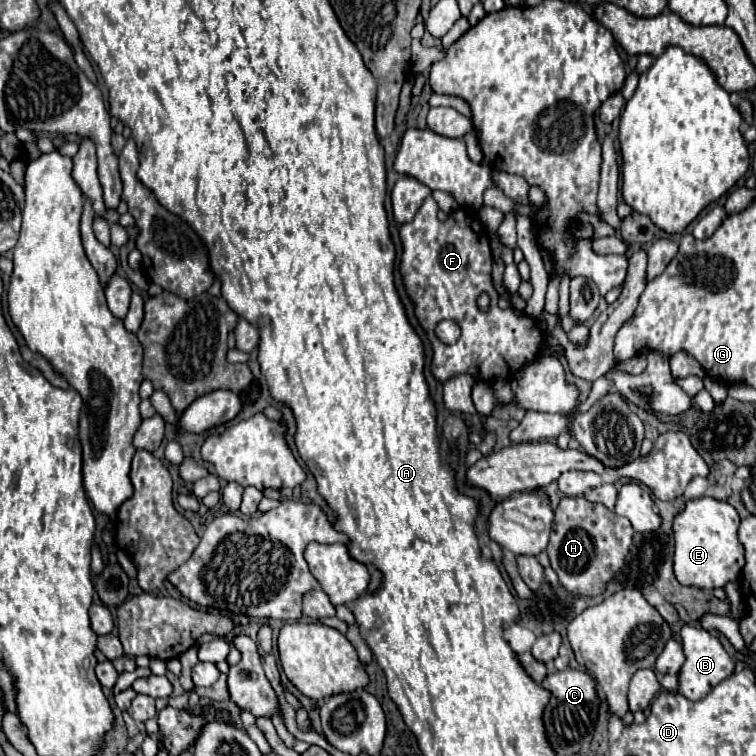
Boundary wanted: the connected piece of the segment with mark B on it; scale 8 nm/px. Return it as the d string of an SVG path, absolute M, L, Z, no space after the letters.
M684 624L681 628L681 638L683 638L685 664L679 670L679 694L683 694L689 700L701 700L709 694L713 686L717 686L721 680L733 674L735 662L729 658L721 642L700 626Z

